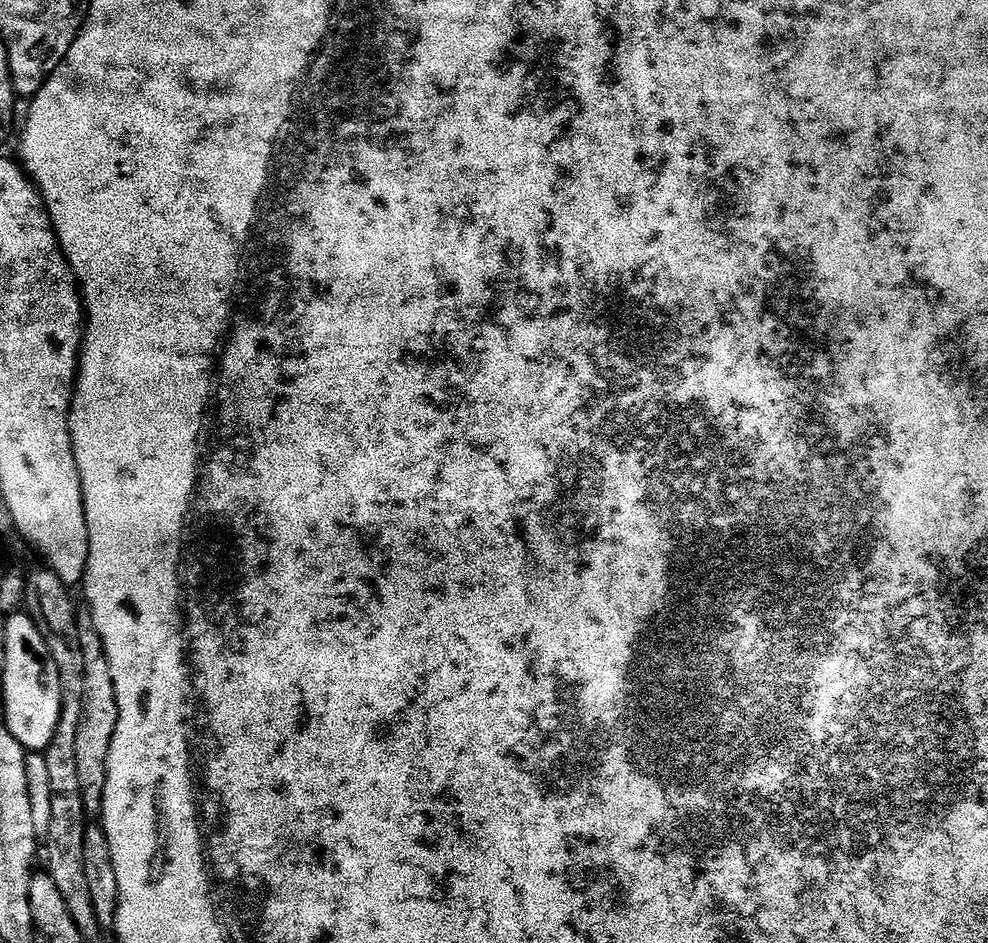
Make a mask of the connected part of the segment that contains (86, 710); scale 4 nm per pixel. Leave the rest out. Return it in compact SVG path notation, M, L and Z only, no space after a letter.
M84 610L78 616L78 630L82 642L84 681L82 682L82 716L78 718L78 742L74 745L74 759L78 765L78 786L84 799L85 813L99 813L106 790L106 766L110 758L110 742L118 722L118 702L114 694L114 682L110 678L110 662L106 658L106 646L92 624L92 613Z

